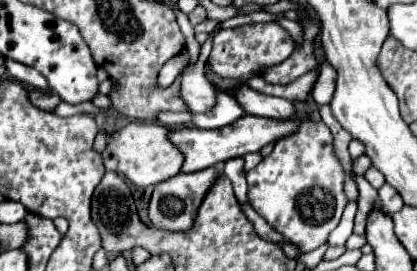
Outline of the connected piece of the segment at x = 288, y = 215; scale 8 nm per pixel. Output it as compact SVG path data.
M306 121L302 123L300 131L292 137L286 137L278 141L268 157L264 157L252 171L246 173L248 181L248 193L250 193L250 205L256 209L258 215L262 215L272 229L282 233L288 241L300 247L300 253L312 251L326 243L330 231L338 225L342 211L348 203L344 195L344 171L338 159L332 153L332 133L322 121Z

